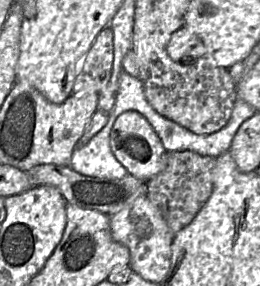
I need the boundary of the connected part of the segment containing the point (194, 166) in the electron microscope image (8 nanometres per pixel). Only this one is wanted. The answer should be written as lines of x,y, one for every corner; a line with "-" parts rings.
167,151
164,170
146,182
152,203
158,208
174,236
188,226
213,192
216,158
192,151

